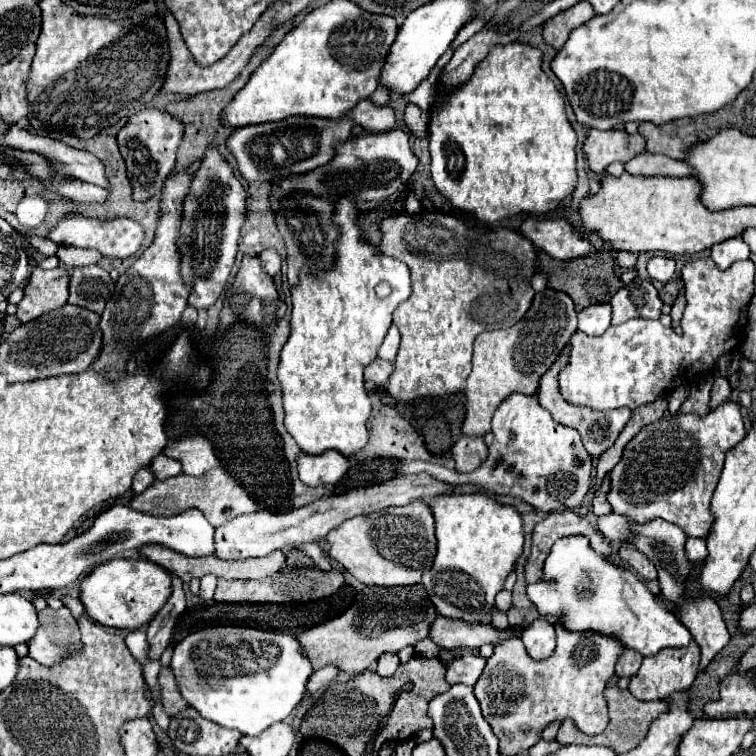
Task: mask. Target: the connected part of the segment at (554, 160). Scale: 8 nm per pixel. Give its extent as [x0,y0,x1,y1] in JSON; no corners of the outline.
[429,43,577,223]

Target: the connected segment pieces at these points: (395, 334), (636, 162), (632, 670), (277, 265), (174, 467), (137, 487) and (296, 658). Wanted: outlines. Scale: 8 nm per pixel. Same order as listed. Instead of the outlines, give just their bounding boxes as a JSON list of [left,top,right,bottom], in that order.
[[379,325,399,361],[625,153,695,177],[615,651,641,677],[259,249,281,275],[151,455,181,479],[133,467,155,493],[171,625,313,735]]

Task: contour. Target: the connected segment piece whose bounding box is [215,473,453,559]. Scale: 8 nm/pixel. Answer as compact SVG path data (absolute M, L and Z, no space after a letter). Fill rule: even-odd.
M427 473L419 475L405 475L405 477L395 477L391 481L385 481L381 485L373 487L363 487L363 489L351 489L343 495L331 495L331 497L321 497L305 507L293 509L285 515L277 513L267 513L267 511L255 511L255 513L245 513L237 515L235 519L223 523L215 531L217 539L217 557L223 559L247 559L247 557L261 557L277 549L287 549L299 543L309 543L309 541L319 541L325 539L325 535L339 527L343 521L363 515L363 513L373 513L391 505L407 505L407 501L413 499L425 499L429 501L435 495L441 493L453 493L451 485L441 483L433 479Z

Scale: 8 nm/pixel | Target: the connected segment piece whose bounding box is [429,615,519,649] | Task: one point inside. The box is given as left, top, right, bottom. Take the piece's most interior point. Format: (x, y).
(448, 633)

